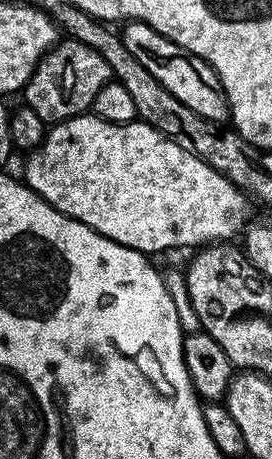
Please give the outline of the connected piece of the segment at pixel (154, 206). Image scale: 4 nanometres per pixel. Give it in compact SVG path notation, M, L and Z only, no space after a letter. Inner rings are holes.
M92 113L76 115L62 123L52 124L44 132L42 143L30 150L27 157L29 157L29 160L25 163L23 182L40 199L46 199L56 211L61 211L63 214L71 216L75 221L87 225L95 233L99 233L119 245L135 249L143 255L153 257L156 256L156 251L173 251L176 247L193 247L192 249L197 249L202 245L213 245L218 241L229 241L225 239L231 238L232 235L238 234L237 236L240 236L250 222L250 200L230 179L223 177L223 173L211 169L211 165L207 165L199 157L195 157L195 153L187 153L187 149L179 149L179 145L175 145L175 141L171 141L163 133L159 133L159 129L155 129L150 123L140 121L112 123L111 121L103 121L99 116Z

